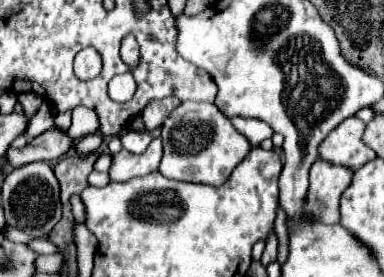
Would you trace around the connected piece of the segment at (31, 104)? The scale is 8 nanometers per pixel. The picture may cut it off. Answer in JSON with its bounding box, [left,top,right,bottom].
[19,92,43,118]

